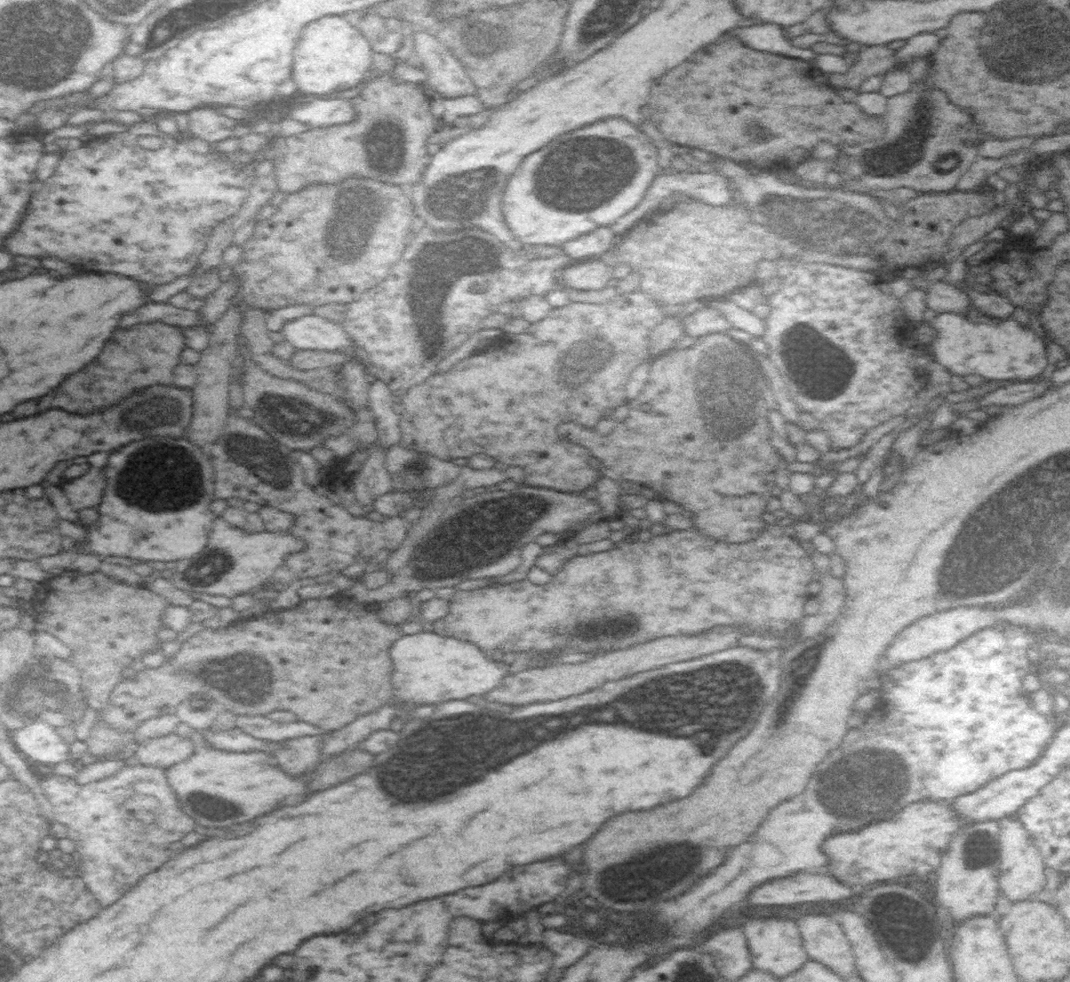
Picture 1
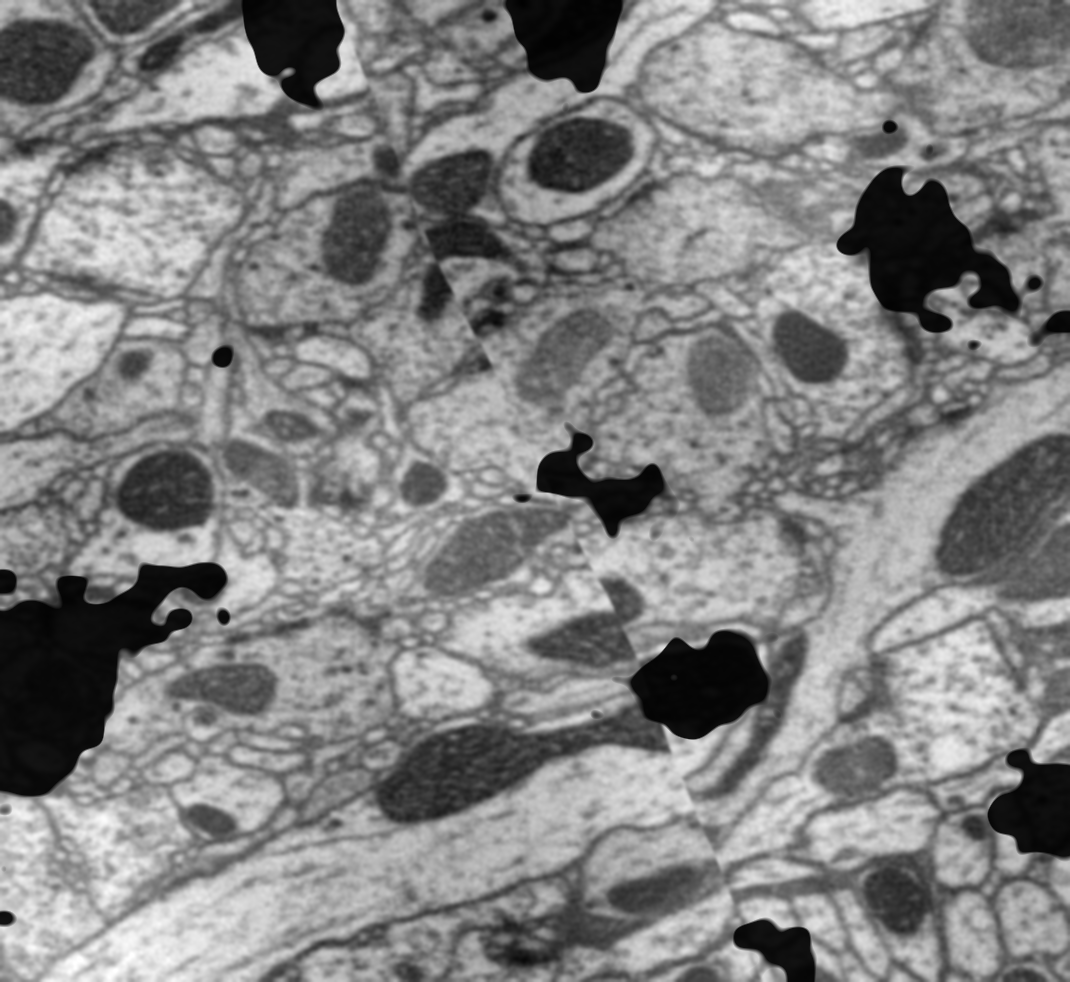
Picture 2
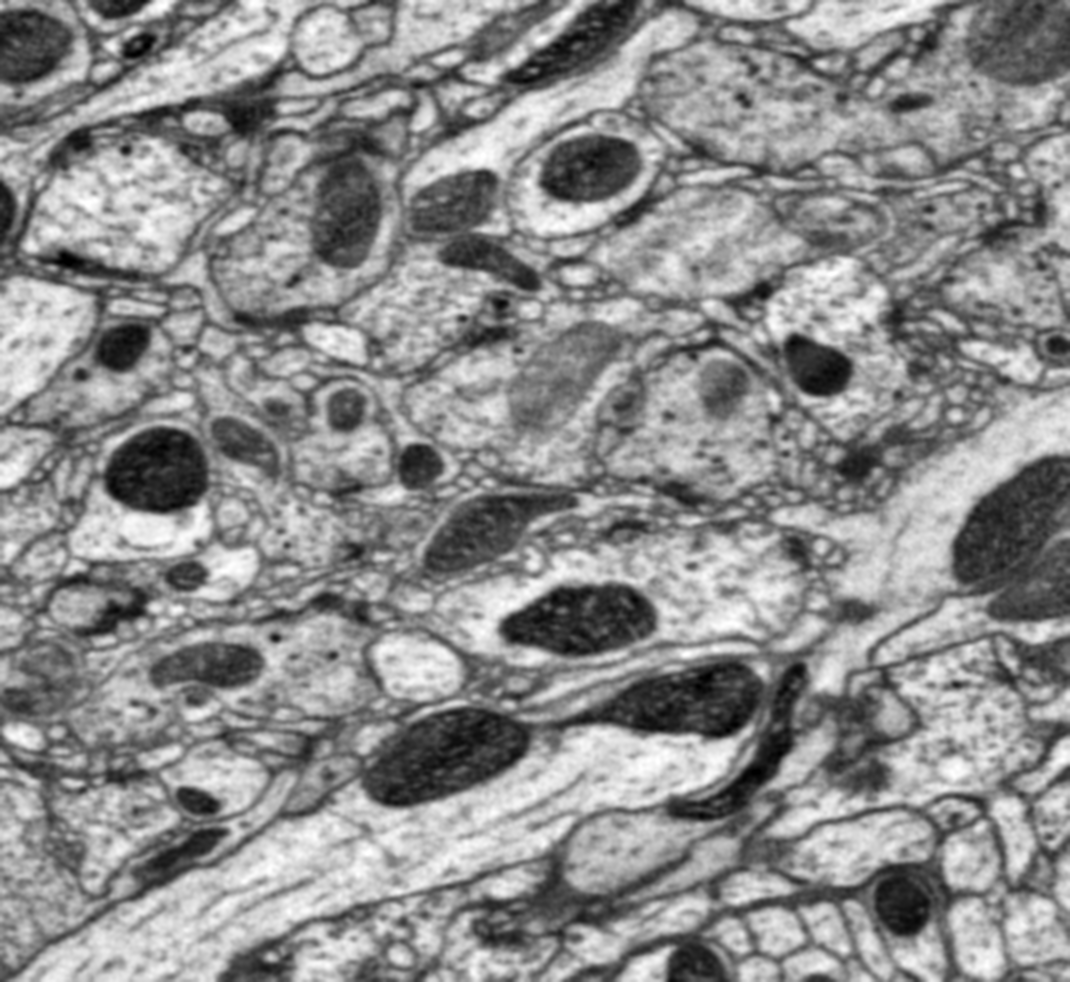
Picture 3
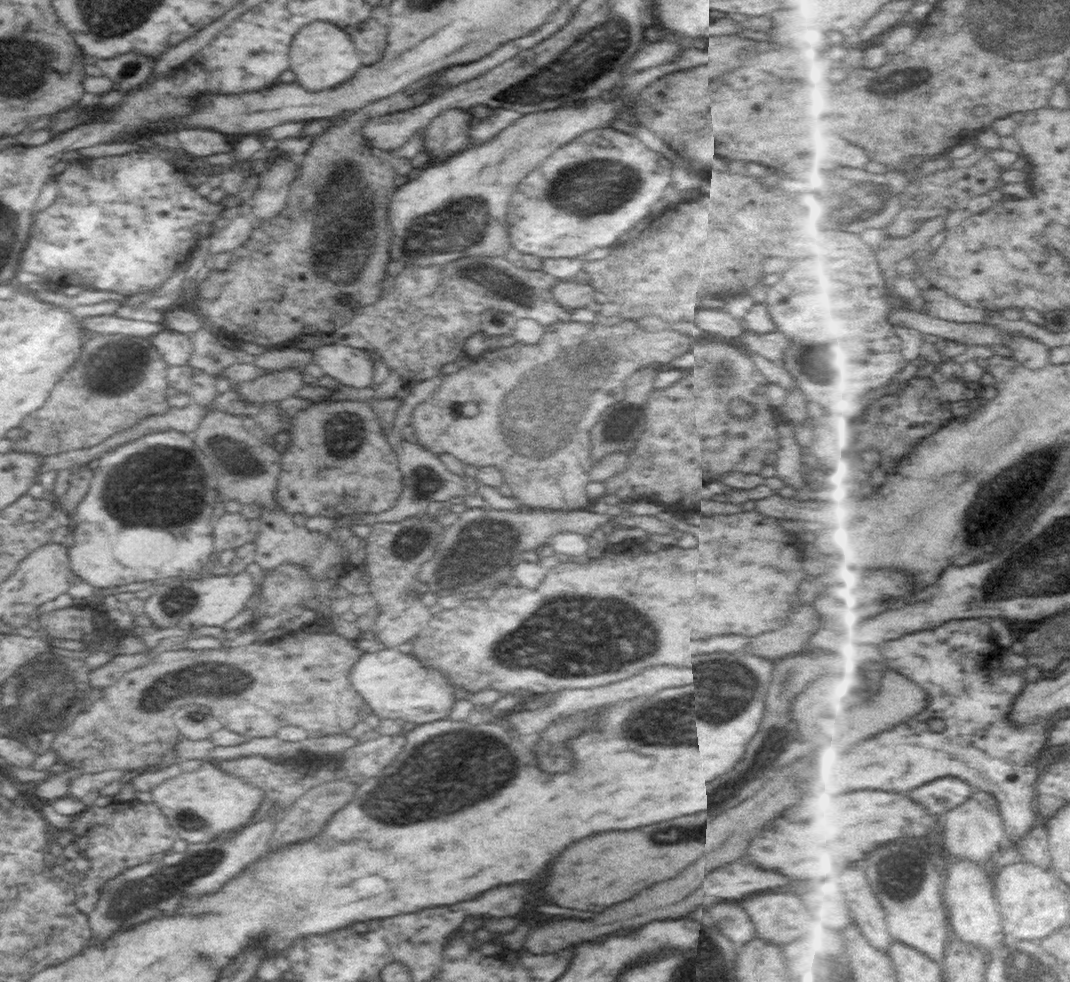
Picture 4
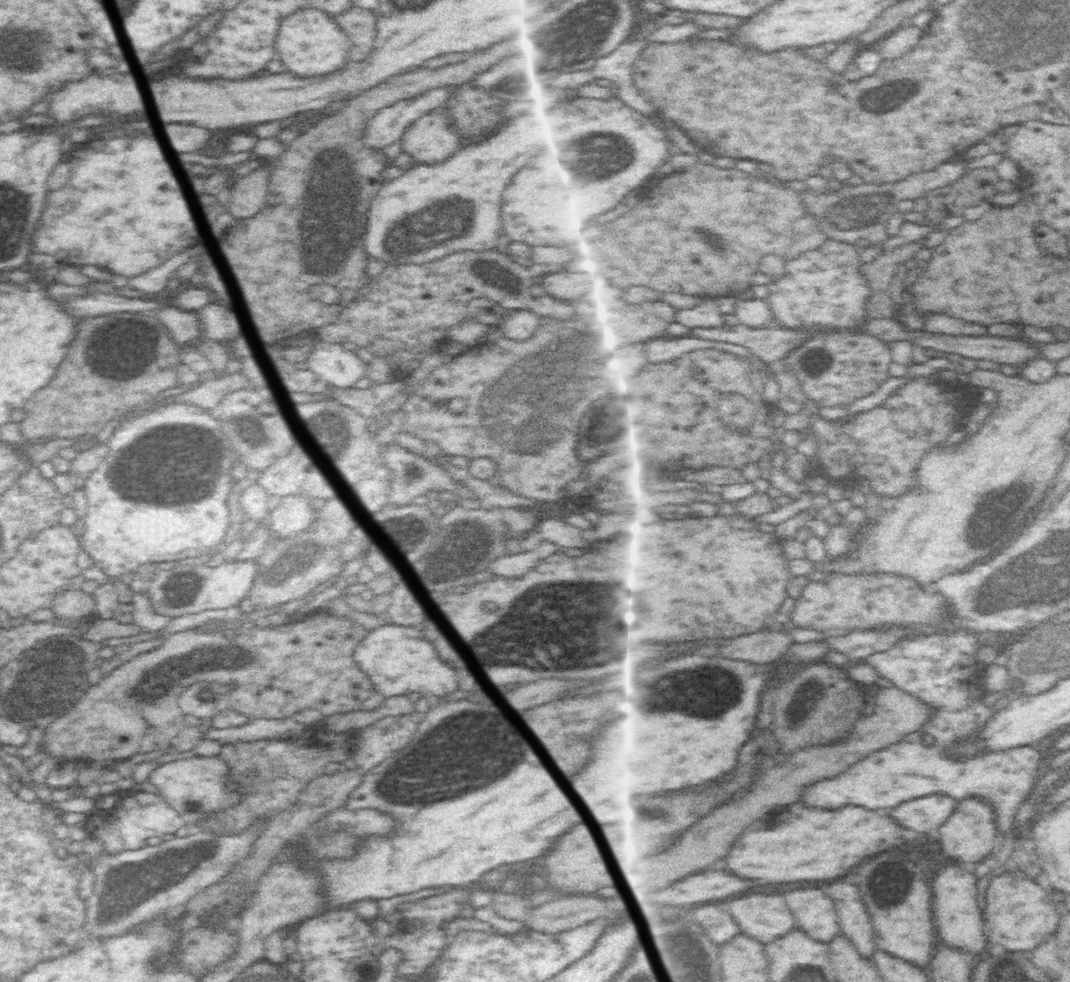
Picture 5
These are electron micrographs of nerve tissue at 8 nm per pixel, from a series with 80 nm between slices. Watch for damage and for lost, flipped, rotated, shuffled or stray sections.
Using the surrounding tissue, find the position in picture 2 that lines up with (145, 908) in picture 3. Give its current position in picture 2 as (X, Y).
(152, 924)

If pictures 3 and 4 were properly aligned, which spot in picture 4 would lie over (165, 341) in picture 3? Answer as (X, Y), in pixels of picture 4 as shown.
(165, 362)

